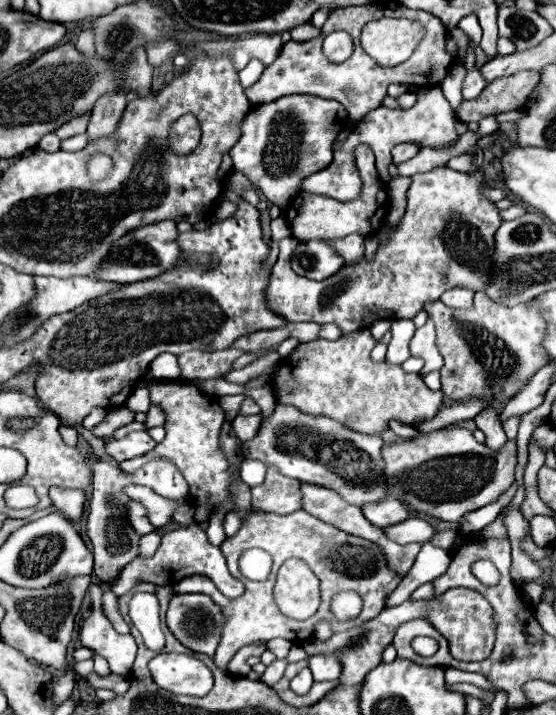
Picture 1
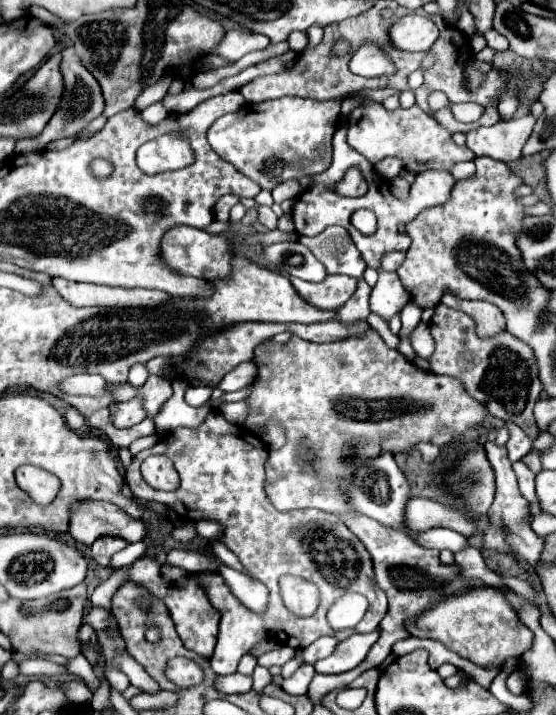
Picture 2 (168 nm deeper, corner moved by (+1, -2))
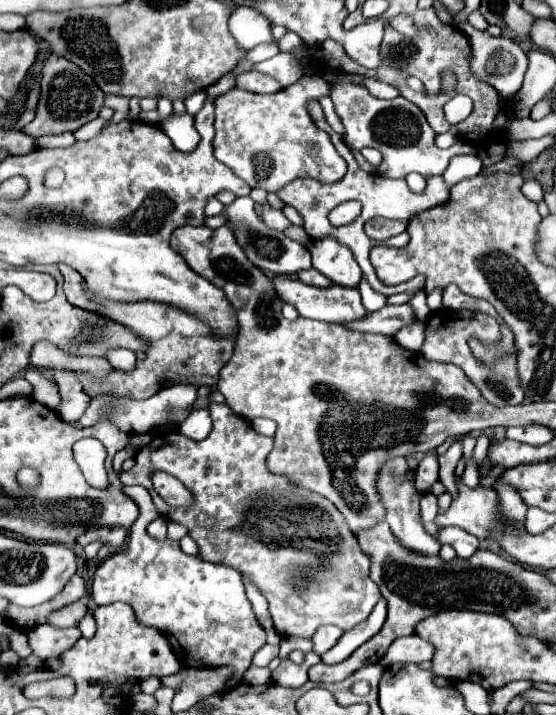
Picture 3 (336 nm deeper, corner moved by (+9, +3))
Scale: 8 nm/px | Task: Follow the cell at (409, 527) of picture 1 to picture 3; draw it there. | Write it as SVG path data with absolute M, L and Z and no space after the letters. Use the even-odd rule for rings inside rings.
M443 528L439 532L441 544L451 544L457 550L459 558L471 558L479 550L479 538L459 528Z

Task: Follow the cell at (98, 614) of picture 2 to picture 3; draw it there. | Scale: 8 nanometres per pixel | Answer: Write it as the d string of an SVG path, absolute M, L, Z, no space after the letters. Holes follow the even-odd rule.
M79 600L57 612L51 612L47 616L47 624L57 626L57 628L71 628L71 626L79 624L79 620L85 616L85 612L87 612L87 604L83 600Z

